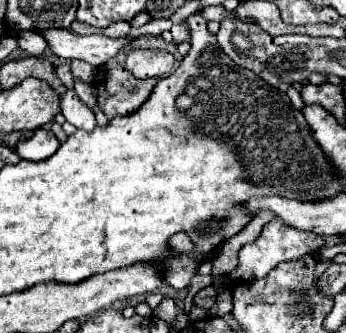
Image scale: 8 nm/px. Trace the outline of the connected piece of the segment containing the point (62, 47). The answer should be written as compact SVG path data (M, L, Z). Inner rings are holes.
M43 30L49 48L61 56L71 60L83 60L93 68L103 66L107 60L115 58L133 38L109 38L105 34L89 34L79 36L71 30Z

